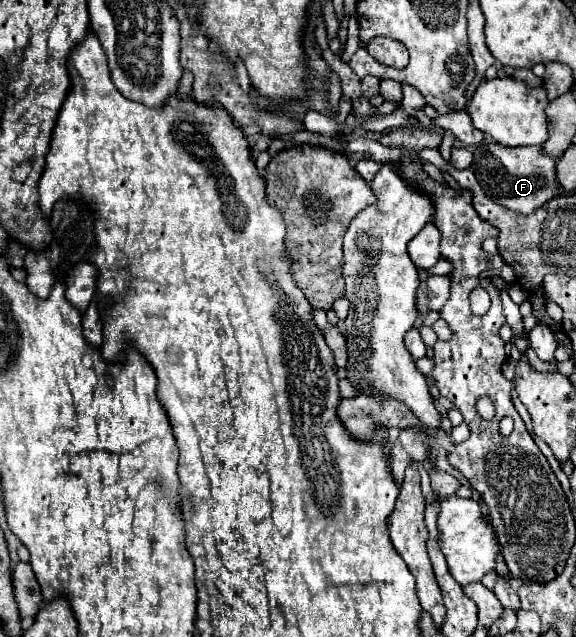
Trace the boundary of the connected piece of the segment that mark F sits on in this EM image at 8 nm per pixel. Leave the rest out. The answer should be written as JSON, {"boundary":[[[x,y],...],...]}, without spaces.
{"boundary":[[[483,141],[475,149],[473,157],[473,171],[487,193],[495,203],[517,211],[517,213],[531,213],[539,209],[545,201],[559,195],[559,183],[555,179],[555,159],[541,153],[541,147],[505,147],[495,141]]]}

